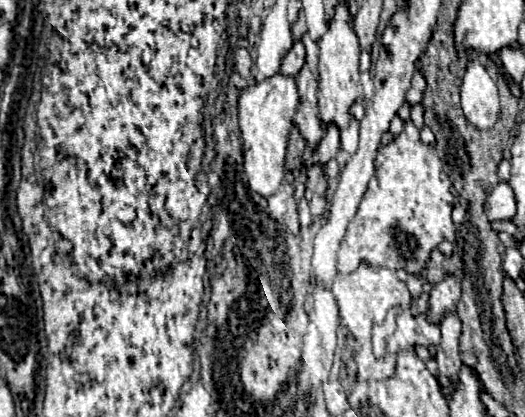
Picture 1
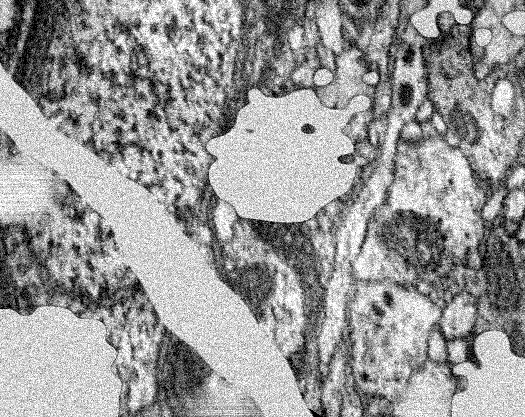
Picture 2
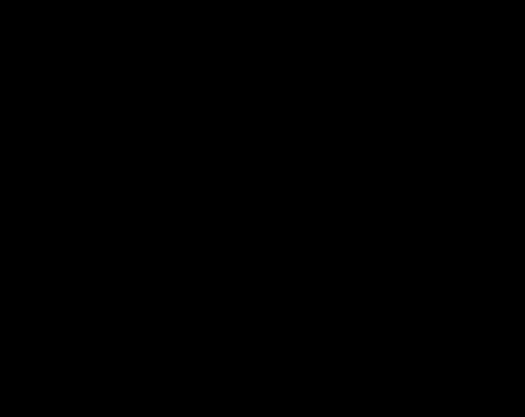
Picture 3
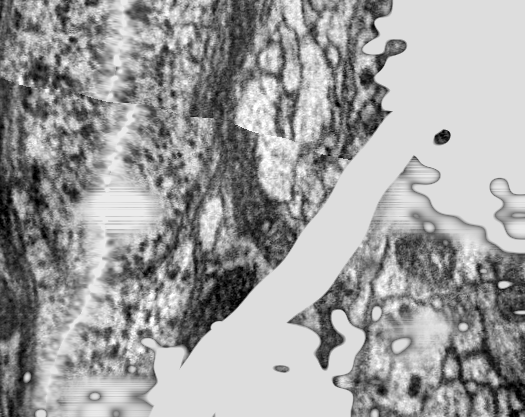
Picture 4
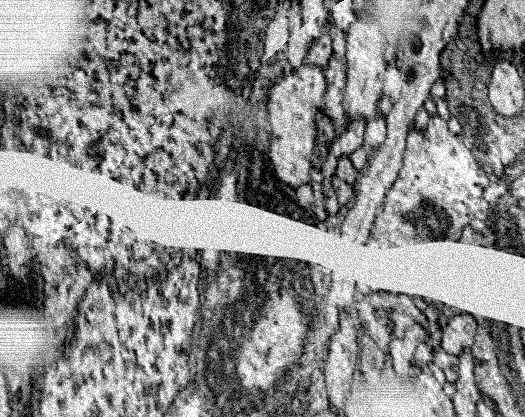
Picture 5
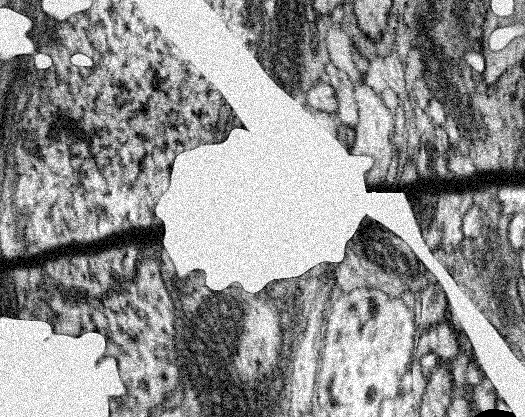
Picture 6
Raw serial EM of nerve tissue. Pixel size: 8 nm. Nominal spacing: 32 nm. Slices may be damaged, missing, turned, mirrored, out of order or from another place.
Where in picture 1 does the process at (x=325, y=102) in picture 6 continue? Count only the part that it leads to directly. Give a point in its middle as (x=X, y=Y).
(x=293, y=62)

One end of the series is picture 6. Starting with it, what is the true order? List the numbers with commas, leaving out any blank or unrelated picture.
6, 4, 2, 5, 1

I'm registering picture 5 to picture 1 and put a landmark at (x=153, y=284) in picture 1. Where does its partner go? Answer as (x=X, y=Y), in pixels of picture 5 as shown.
(x=149, y=283)

